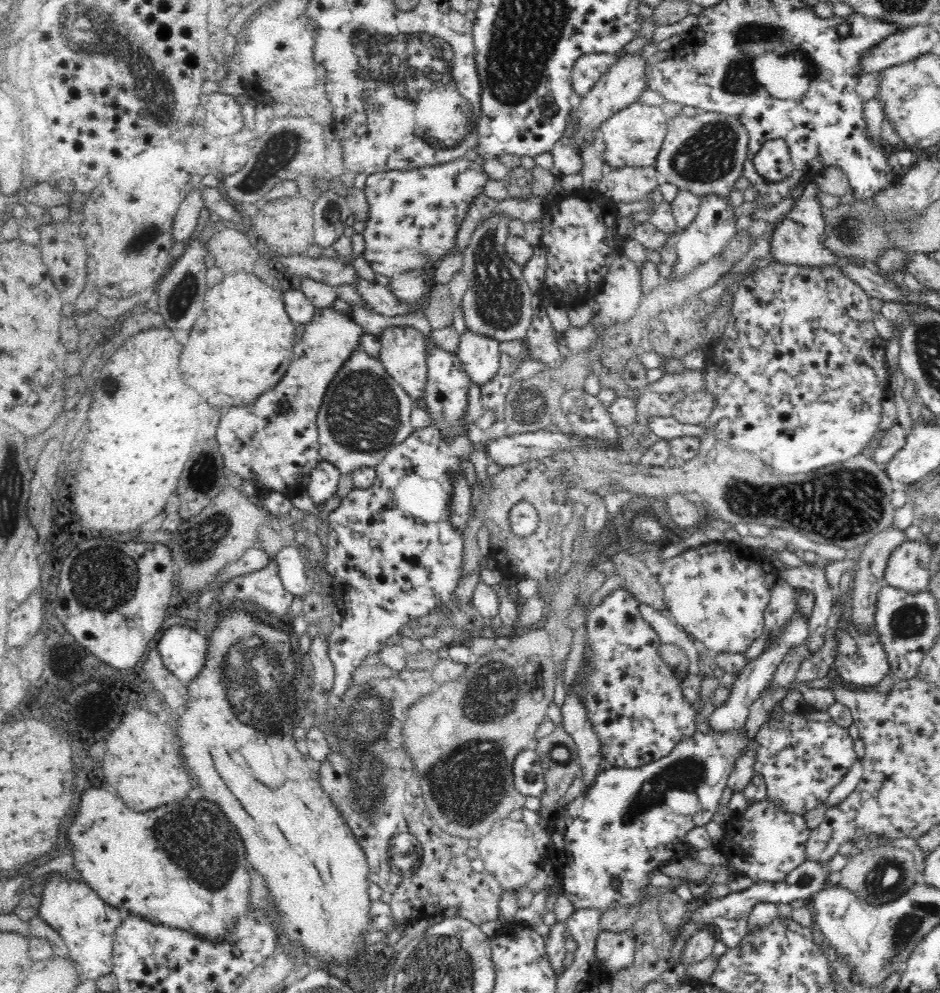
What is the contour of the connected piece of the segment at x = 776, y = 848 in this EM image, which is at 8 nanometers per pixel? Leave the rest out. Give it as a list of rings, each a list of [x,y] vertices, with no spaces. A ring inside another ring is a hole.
[[[768,797],[754,803],[748,802],[747,809],[736,813],[723,827],[723,837],[716,845],[716,849],[721,853],[721,862],[729,875],[743,875],[752,879],[754,883],[783,882],[794,868],[798,868],[807,860],[805,846],[812,828],[806,825],[804,815],[788,812],[779,802]]]

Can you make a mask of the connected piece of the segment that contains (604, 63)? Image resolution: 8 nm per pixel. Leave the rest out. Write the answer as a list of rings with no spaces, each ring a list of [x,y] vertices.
[[[593,53],[583,55],[576,60],[572,72],[572,88],[575,98],[586,96],[587,92],[600,80],[604,73],[609,72],[617,62],[618,56],[609,53]]]

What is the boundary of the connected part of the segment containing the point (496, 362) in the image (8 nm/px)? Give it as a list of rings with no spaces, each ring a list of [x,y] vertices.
[[[467,328],[460,336],[455,354],[461,360],[475,391],[490,382],[498,372],[502,355],[498,349],[499,343],[489,336],[482,336],[479,332],[472,332]]]

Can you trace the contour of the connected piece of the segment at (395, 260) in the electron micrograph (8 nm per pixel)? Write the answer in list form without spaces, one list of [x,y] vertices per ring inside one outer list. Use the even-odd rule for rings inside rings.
[[[467,158],[418,170],[390,170],[369,174],[363,191],[370,213],[362,232],[365,249],[359,262],[369,265],[375,274],[382,274],[386,278],[394,278],[408,270],[424,270],[428,266],[439,265],[444,256],[453,254],[456,250],[458,228],[464,222],[474,198],[484,192],[484,184],[488,182],[488,178],[482,161]]]

